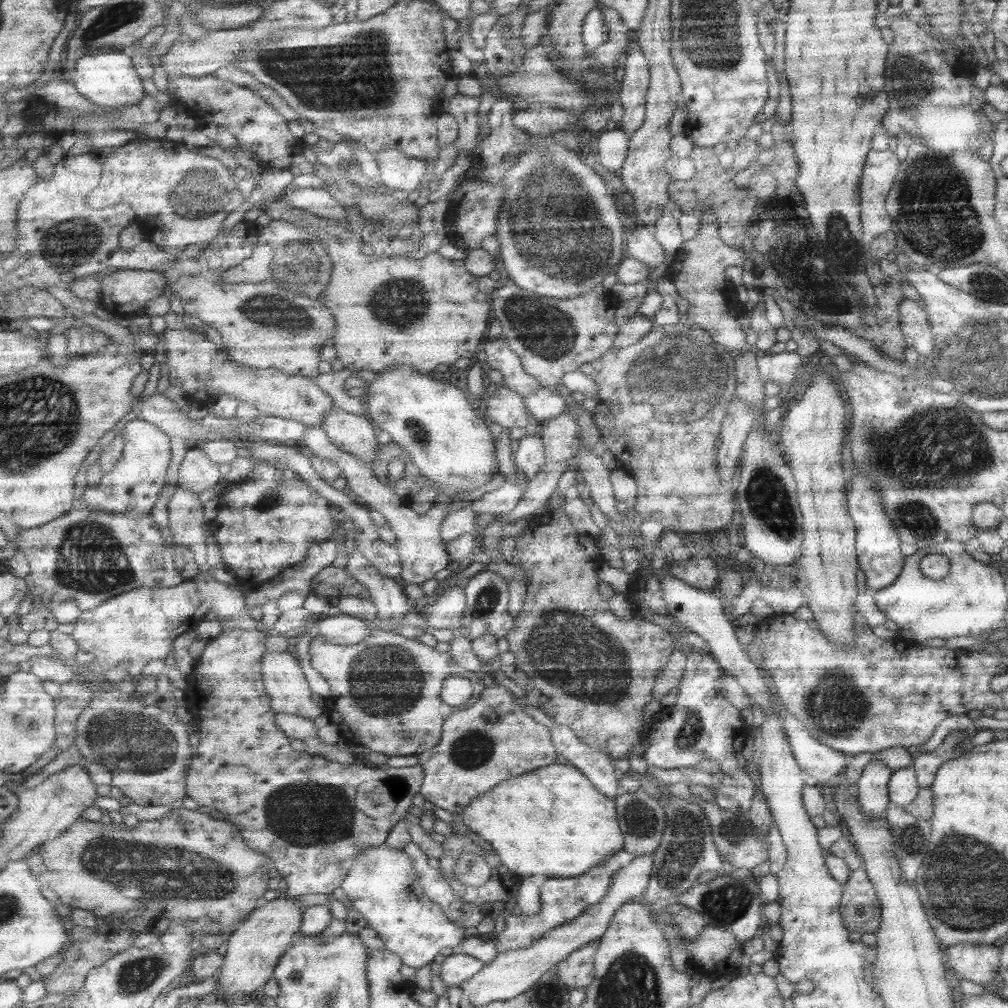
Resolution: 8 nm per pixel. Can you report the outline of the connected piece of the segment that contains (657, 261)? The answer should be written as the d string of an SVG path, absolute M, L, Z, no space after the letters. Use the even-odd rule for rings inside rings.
M647 226L633 230L627 242L627 256L639 262L645 262L651 268L651 272L667 260L663 246L655 240L653 228L647 228Z

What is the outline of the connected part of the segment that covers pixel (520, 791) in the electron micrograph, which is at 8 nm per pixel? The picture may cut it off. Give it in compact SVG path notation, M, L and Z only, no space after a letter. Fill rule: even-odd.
M551 764L547 768L539 768L535 772L511 778L499 788L479 796L471 802L471 806L457 818L465 826L471 828L481 840L491 844L491 848L501 856L503 866L511 872L531 878L543 874L547 878L579 878L591 868L601 866L603 862L611 860L617 852L625 848L625 834L619 822L617 800L601 794L589 780L573 764Z

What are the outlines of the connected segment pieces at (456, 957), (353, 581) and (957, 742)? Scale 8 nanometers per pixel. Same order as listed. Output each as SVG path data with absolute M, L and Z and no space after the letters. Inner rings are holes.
M453 952L441 964L441 976L439 978L443 980L445 988L461 986L463 982L469 982L471 978L475 978L485 966L487 964L481 962L479 958L473 958L473 956L463 954L463 952Z
M329 566L315 576L313 588L315 594L325 596L331 604L337 604L345 596L359 596L359 598L369 596L365 586L357 578L353 578L347 572L347 568L335 568L335 566Z
M955 730L955 732L949 732L945 736L945 740L933 752L929 752L929 754L917 752L911 760L915 778L917 778L917 788L919 790L931 788L931 784L935 780L935 772L943 762L961 758L961 754L973 750L971 742L969 742L973 736L975 736L975 730Z

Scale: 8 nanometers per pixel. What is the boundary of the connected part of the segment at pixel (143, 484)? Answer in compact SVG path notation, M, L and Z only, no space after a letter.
M129 418L119 432L127 440L123 458L117 462L111 474L103 474L99 486L87 486L81 504L75 504L75 510L93 508L109 514L127 516L133 520L141 516L151 516L151 508L155 506L159 492L163 490L163 486L167 486L169 466L173 460L173 436L169 436L155 424L135 418Z

